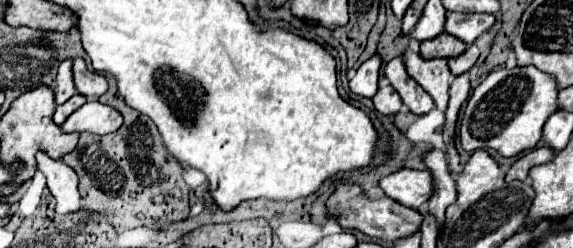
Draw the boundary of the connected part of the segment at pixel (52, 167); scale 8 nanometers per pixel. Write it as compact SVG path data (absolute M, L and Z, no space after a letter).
M46 151L36 153L38 169L48 179L48 189L56 197L56 211L70 213L82 207L78 193L78 177L70 165L60 159L52 159Z

